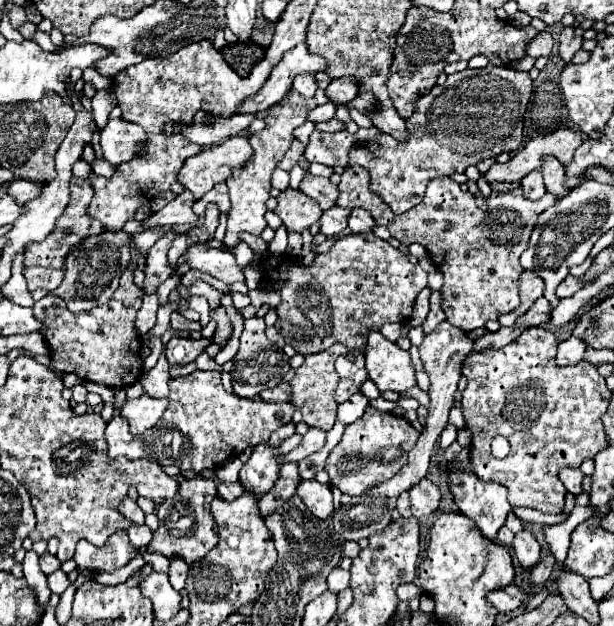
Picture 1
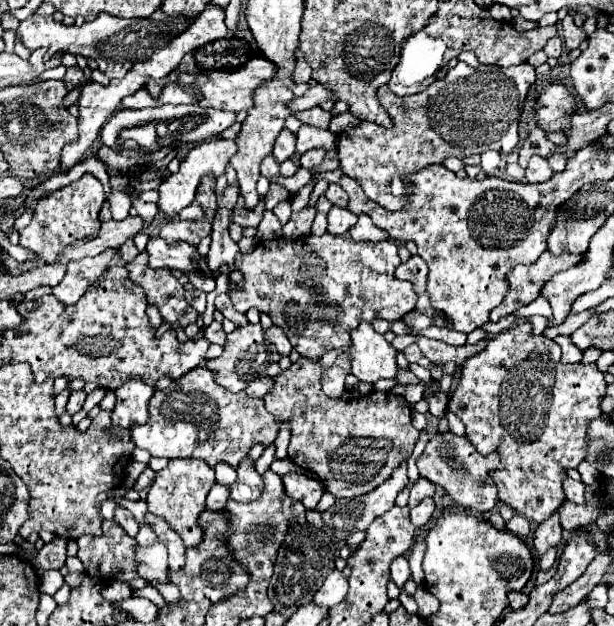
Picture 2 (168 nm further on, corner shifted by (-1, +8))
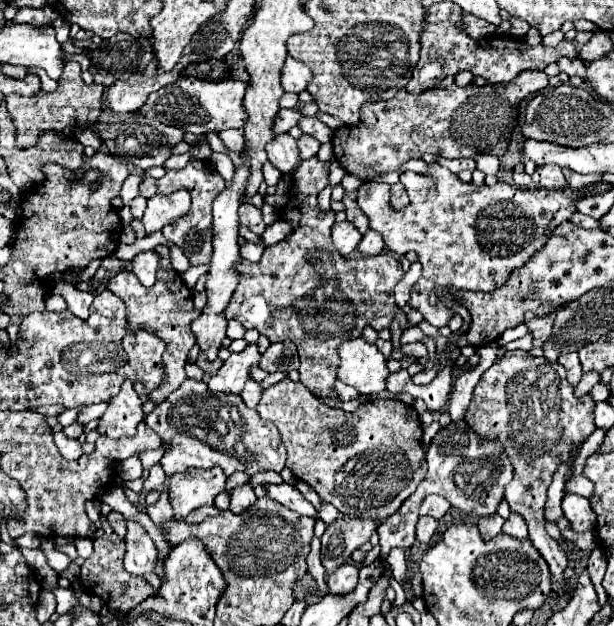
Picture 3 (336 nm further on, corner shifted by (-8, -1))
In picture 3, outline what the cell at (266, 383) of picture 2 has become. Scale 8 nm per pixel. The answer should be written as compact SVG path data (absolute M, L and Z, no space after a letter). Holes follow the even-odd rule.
M250 380L250 384L246 384L246 386L242 388L240 396L242 396L242 400L244 400L244 404L246 404L248 408L256 408L256 404L258 404L258 400L260 400L260 396L262 396L262 390L260 390L260 386L258 386L254 380Z

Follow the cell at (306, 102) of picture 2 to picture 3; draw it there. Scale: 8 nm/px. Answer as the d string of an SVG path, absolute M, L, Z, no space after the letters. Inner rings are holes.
M288 108L288 110L278 110L276 118L274 118L274 134L282 134L282 132L288 132L292 126L298 124L298 118L300 118L300 112L294 110L294 108Z

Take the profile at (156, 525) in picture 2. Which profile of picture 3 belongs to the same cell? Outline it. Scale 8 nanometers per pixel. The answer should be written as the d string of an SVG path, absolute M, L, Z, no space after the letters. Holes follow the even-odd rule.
M162 490L160 494L160 500L152 506L146 506L146 512L148 516L152 518L152 522L162 528L162 522L168 522L174 518L174 512L172 512L172 506L170 506L170 498L168 498L168 490Z

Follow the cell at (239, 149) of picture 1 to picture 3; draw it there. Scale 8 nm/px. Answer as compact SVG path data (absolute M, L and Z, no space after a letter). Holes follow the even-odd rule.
M178 190L170 196L152 196L148 200L148 208L142 218L146 234L162 230L162 226L176 222L188 210L190 210L190 194L186 194L186 190Z

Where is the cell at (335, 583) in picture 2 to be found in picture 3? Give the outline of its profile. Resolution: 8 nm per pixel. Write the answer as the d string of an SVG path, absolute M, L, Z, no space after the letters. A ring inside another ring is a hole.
M348 562L346 566L340 566L334 574L328 574L326 584L332 594L348 594L350 590L354 590L352 584L358 584L358 568Z

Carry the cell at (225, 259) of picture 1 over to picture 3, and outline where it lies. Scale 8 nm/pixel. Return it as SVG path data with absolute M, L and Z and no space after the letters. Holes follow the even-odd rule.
M154 250L140 252L132 260L132 272L140 280L142 286L152 286L156 282L156 268L158 268L160 256Z

